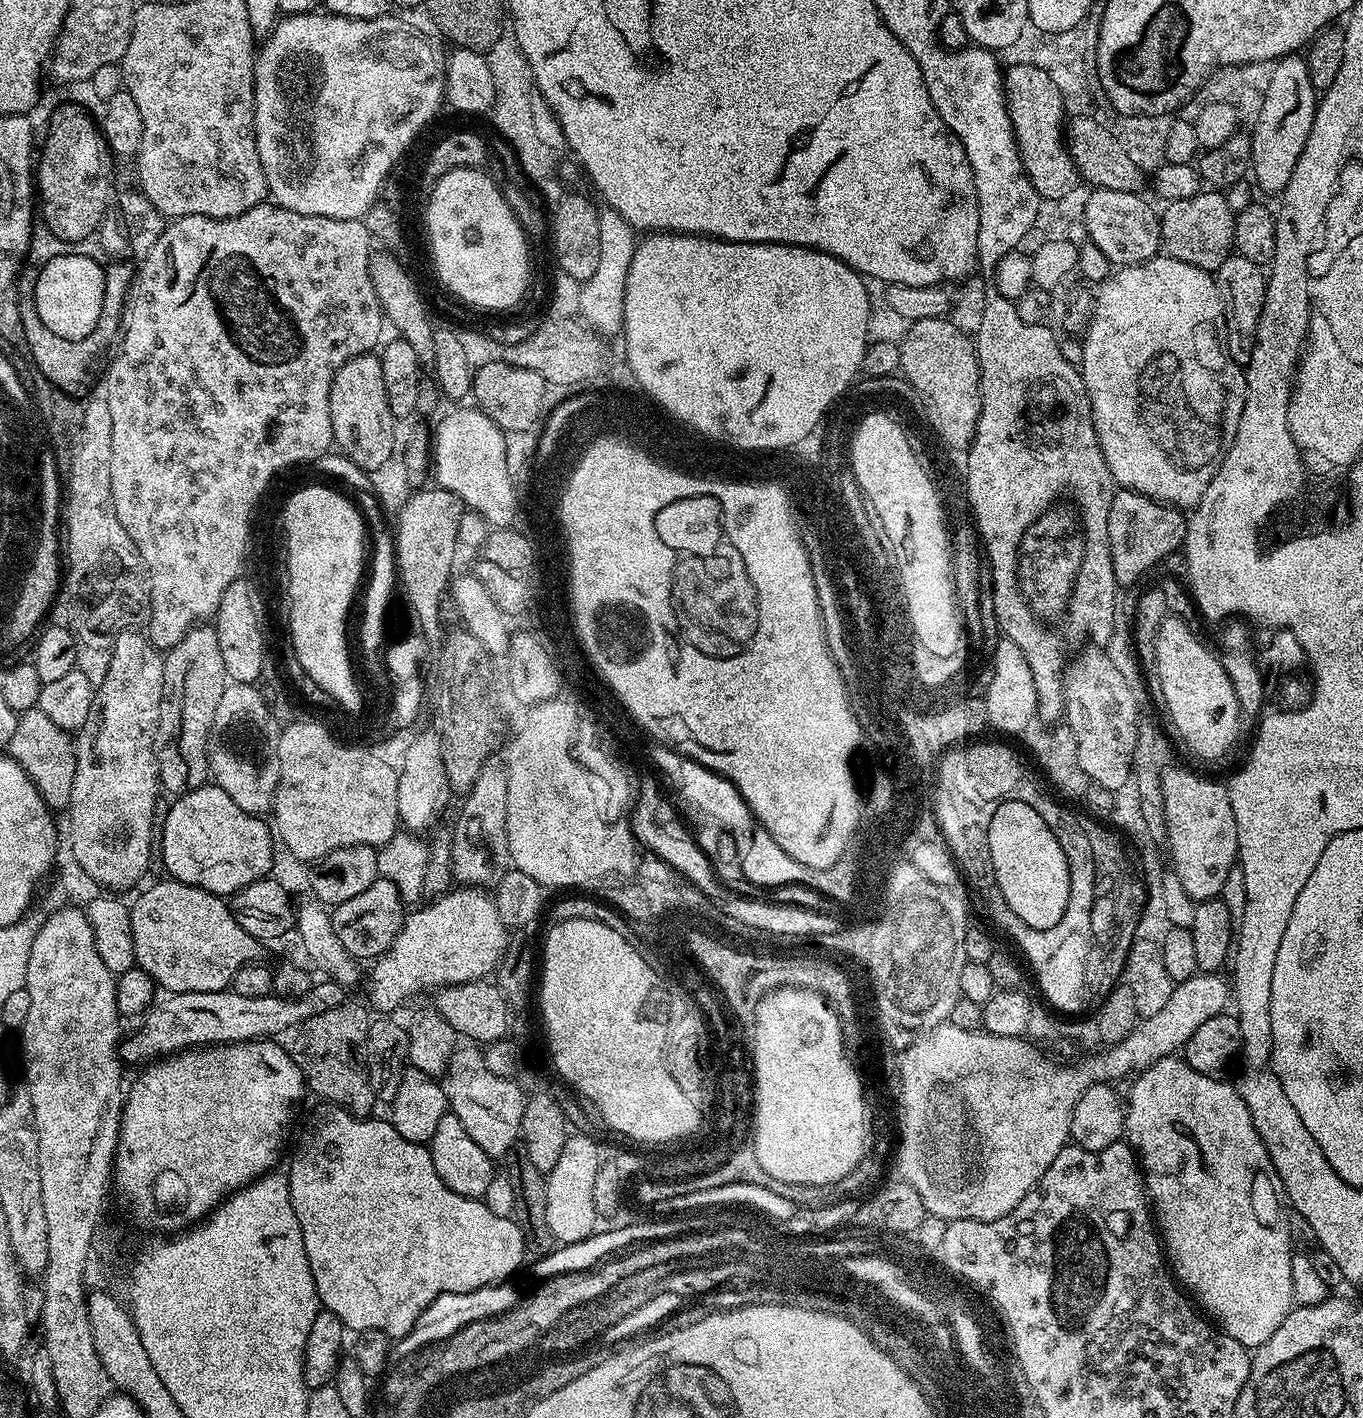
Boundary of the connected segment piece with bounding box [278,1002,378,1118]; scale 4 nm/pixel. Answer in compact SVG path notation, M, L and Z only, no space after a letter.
M345 1002L336 1009L328 1010L324 1014L318 1014L308 1020L297 1024L296 1027L286 1029L278 1036L278 1043L292 1055L292 1061L304 1071L306 1084L321 1096L321 1101L337 1108L345 1108L352 1116L368 1118L373 1115L372 1107L378 1104L376 1091L372 1089L372 1083L368 1081L368 1073L363 1067L356 1065L355 1056L363 1049L370 1023L369 1009L363 1004Z

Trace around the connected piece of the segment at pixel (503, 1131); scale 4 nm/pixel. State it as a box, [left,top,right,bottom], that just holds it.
[446,1046,526,1160]

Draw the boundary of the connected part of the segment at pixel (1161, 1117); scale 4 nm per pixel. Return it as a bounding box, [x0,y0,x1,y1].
[1124,1055,1294,1350]

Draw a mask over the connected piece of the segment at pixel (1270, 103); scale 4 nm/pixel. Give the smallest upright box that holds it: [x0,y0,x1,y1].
[1251,55,1318,194]

